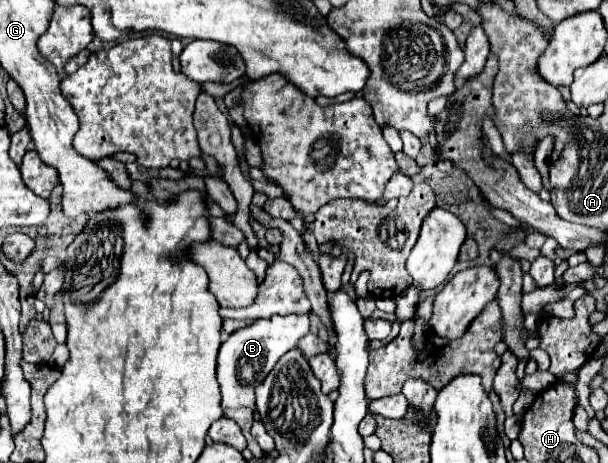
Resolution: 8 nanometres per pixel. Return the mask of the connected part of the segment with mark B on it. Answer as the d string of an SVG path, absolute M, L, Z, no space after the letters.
M274 316L268 320L256 320L236 332L232 332L220 346L218 354L218 384L222 390L222 410L226 408L250 408L256 410L256 396L254 390L264 382L268 372L274 364L284 356L288 350L296 348L298 340L310 332L308 316Z

